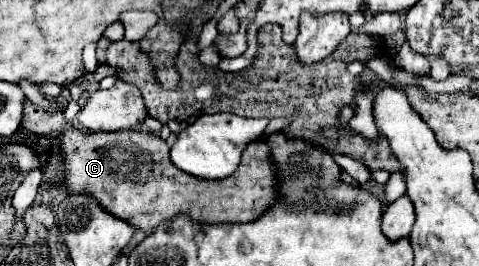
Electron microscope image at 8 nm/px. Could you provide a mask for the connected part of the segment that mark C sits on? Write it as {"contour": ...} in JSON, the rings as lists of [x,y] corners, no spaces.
{"contour":[[[26,101],[22,127],[38,137],[60,141],[64,161],[62,189],[66,195],[88,195],[110,215],[130,223],[134,229],[152,231],[176,215],[188,215],[200,225],[254,221],[274,201],[274,169],[268,159],[266,141],[252,141],[242,153],[238,169],[218,183],[194,179],[172,165],[168,145],[152,133],[136,129],[116,133],[86,133],[64,119],[62,113],[48,115],[38,105]]]}

